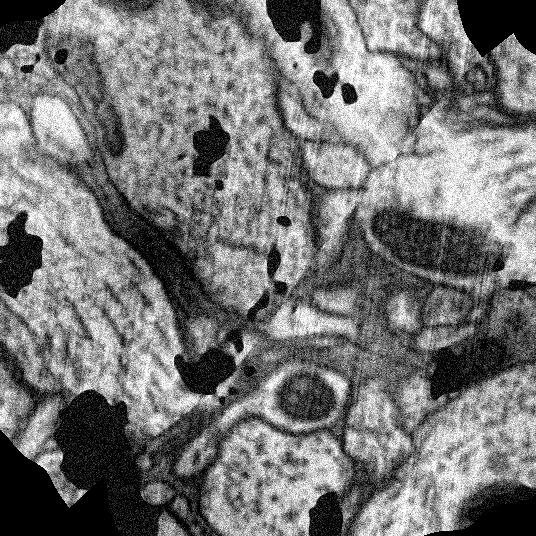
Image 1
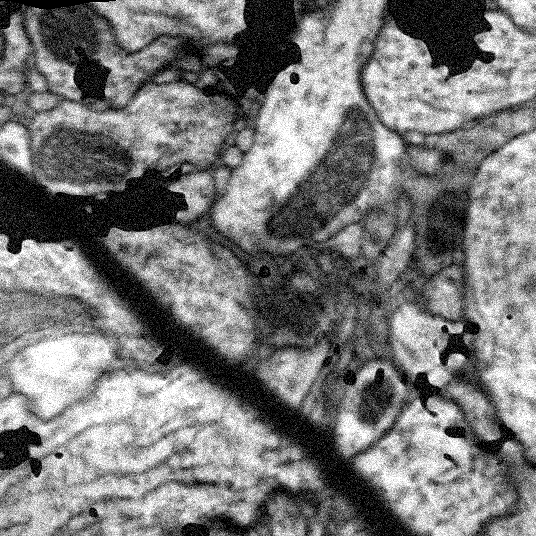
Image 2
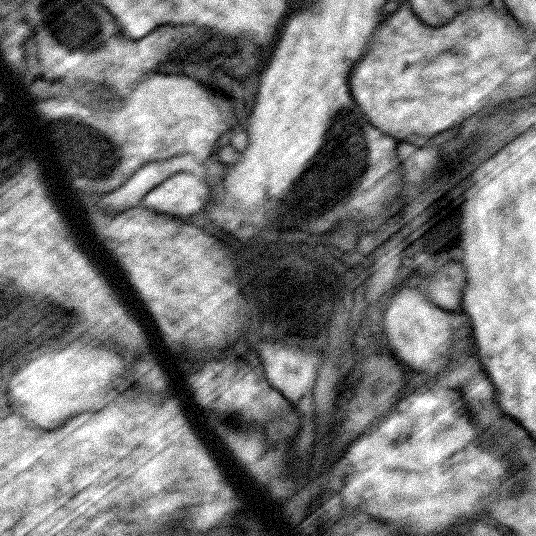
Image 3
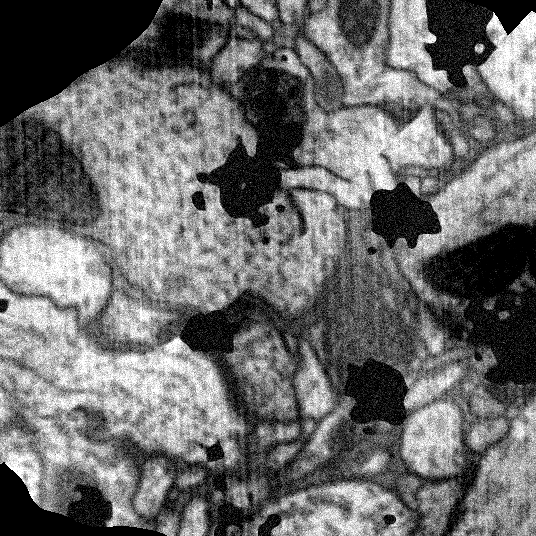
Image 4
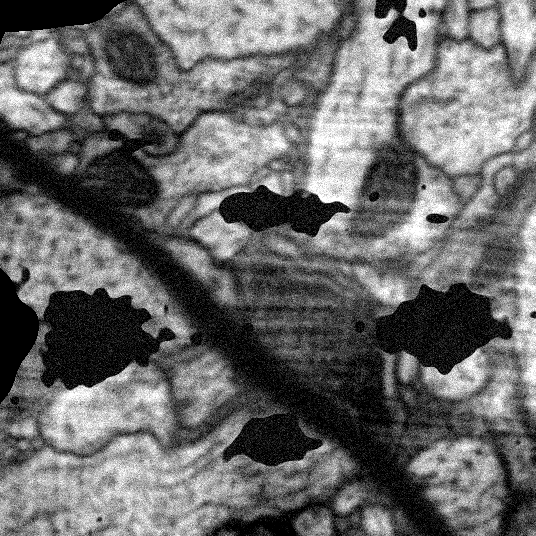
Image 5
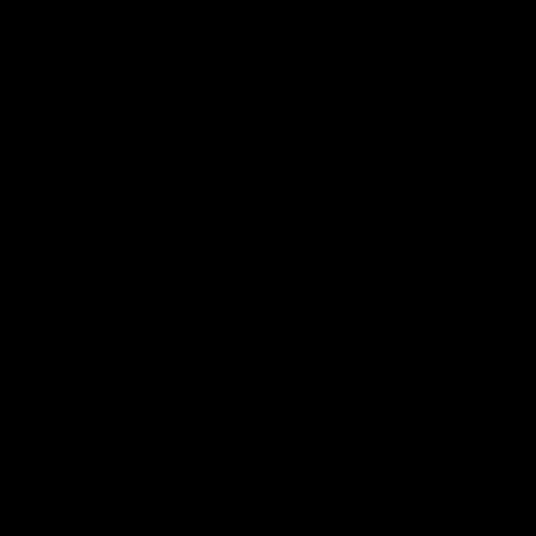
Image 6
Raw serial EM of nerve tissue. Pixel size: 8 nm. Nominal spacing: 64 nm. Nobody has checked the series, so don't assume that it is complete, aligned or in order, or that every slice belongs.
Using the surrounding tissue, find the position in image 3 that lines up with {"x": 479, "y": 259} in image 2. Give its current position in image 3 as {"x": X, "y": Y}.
{"x": 474, "y": 257}

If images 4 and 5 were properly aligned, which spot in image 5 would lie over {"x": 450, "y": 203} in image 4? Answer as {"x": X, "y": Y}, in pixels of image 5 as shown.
{"x": 313, "y": 175}

